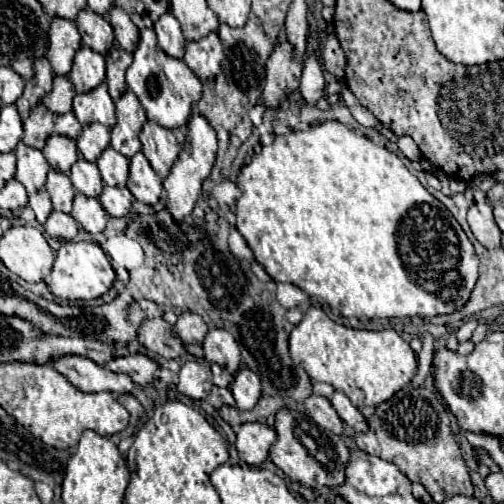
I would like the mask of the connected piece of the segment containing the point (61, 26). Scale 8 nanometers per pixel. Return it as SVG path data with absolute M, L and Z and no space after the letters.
M56 17L50 23L50 33L48 33L48 51L46 59L52 65L52 71L56 75L68 75L70 65L74 59L74 53L80 47L80 33L76 29L76 23L70 19Z

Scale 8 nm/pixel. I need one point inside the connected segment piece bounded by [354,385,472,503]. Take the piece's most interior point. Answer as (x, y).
(412, 429)

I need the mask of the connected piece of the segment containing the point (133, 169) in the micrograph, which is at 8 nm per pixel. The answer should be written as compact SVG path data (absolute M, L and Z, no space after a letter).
M136 153L130 159L130 175L128 175L128 185L130 193L148 205L156 205L162 195L162 179L152 171L150 163L142 153Z

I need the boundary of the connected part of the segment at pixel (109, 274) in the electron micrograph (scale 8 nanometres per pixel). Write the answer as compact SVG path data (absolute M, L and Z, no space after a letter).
M64 241L56 251L48 289L60 299L96 299L104 295L114 281L114 271L100 245L92 241Z

